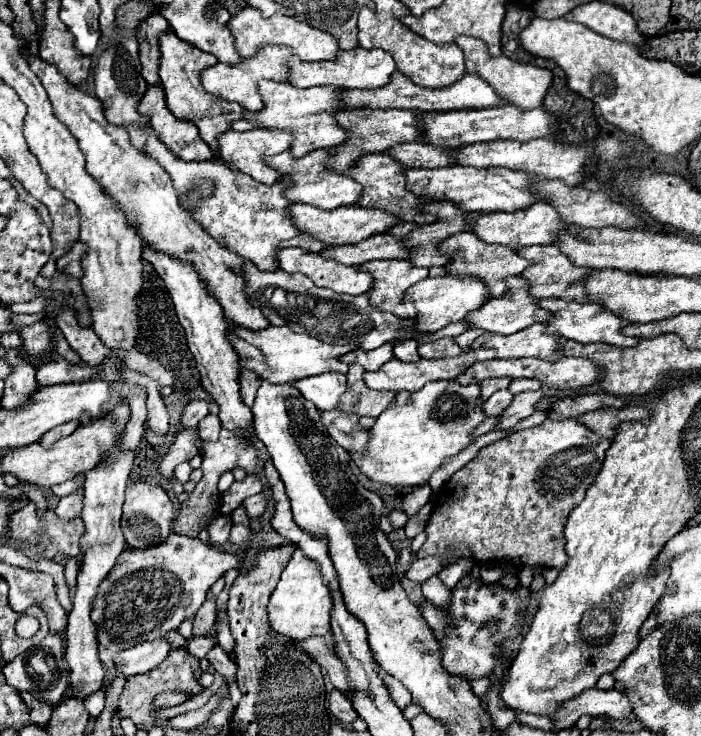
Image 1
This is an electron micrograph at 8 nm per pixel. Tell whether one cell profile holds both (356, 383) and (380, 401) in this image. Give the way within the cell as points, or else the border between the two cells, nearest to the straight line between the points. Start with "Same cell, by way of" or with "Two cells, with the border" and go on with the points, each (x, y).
Same cell, by way of (365, 398)

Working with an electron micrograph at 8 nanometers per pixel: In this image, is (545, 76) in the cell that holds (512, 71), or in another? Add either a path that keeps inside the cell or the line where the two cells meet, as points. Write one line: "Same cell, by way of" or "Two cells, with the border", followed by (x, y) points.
Same cell, by way of (529, 74)

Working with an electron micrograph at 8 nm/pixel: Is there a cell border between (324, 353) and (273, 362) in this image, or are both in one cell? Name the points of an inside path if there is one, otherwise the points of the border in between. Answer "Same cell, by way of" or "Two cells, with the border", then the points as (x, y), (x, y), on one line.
Same cell, by way of (315, 354)

